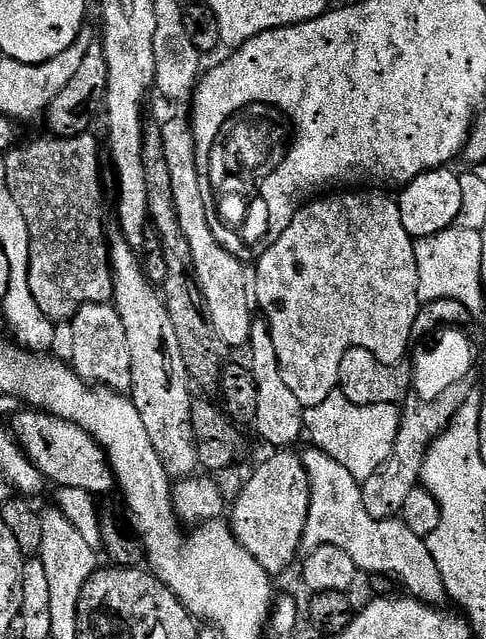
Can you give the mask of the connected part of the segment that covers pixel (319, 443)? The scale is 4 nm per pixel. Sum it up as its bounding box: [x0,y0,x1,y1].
[302,393,401,481]

